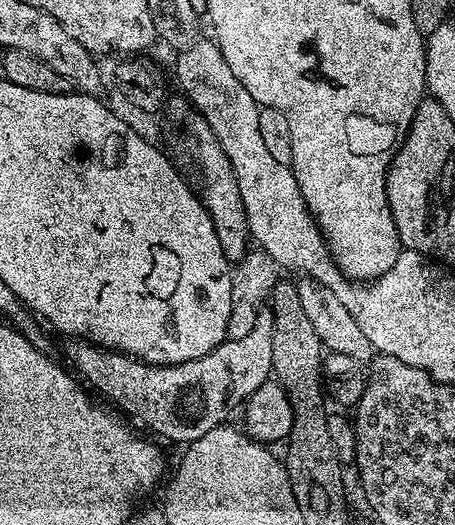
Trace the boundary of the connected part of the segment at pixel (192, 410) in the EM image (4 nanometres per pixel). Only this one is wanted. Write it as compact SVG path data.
M260 308L257 323L253 323L253 331L249 331L245 339L225 340L209 355L201 355L201 359L193 359L180 365L146 365L145 362L136 361L125 353L104 351L82 339L64 340L63 349L67 352L72 367L88 381L86 384L92 390L95 388L100 393L98 394L100 398L108 397L103 399L110 402L120 414L126 415L132 422L140 421L145 428L152 429L156 433L154 434L156 438L164 437L167 441L190 443L201 439L205 431L213 431L213 427L224 424L230 418L227 416L235 408L238 410L247 402L253 395L253 391L257 391L257 387L272 380L274 322L270 308Z

